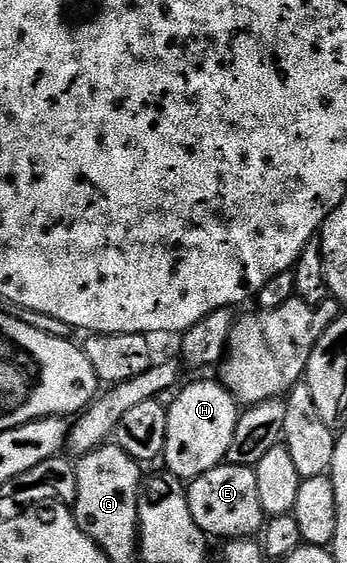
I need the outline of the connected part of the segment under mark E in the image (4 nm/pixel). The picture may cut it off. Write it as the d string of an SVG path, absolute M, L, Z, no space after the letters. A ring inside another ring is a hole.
M221 464L191 479L186 486L190 516L194 524L213 539L252 538L261 533L266 521L262 500L258 500L258 476L250 466ZM213 534L213 535L212 535Z

